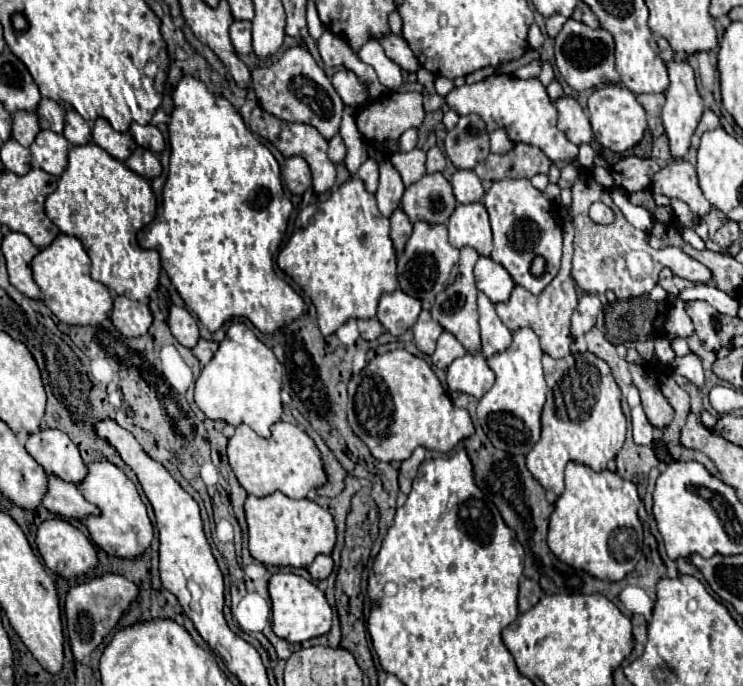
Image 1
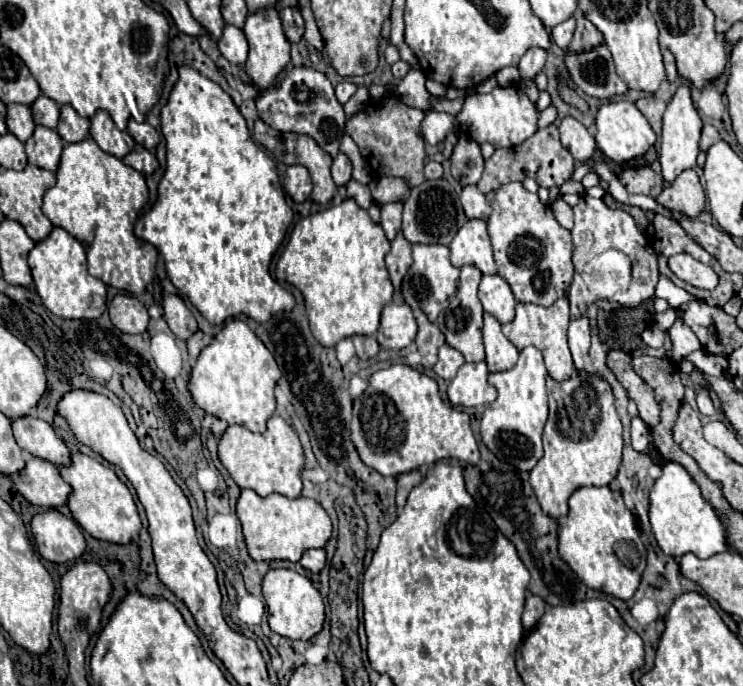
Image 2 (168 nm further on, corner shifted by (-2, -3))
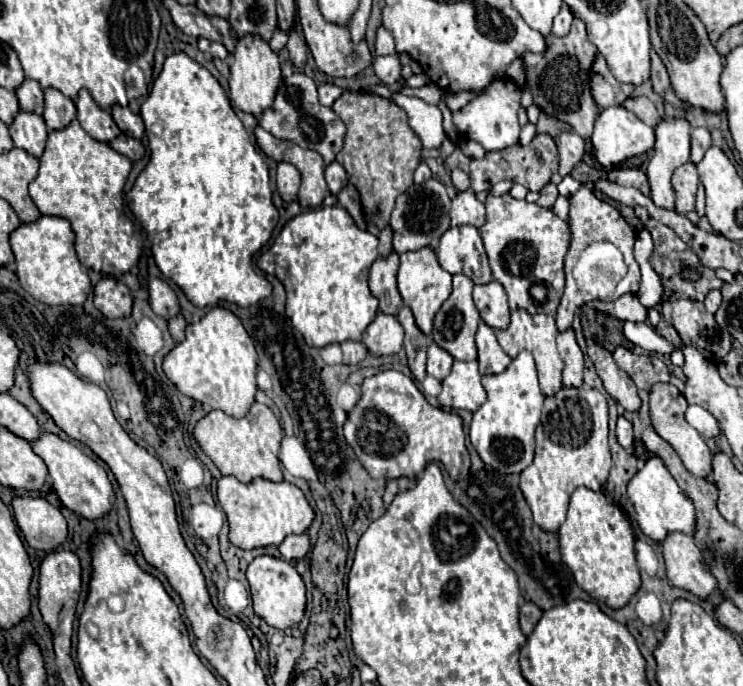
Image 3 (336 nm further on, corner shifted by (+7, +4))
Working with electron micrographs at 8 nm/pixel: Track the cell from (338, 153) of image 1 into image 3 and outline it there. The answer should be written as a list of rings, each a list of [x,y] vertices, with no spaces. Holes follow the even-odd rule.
[[[331,162],[331,164],[327,164],[327,168],[325,168],[325,180],[327,180],[327,186],[329,186],[329,190],[333,192],[333,194],[337,194],[345,184],[347,184],[347,172],[345,172],[345,168],[339,164],[339,162]]]

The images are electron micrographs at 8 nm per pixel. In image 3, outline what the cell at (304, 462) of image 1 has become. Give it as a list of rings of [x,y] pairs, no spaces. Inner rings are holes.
[[[255,402],[245,418],[231,418],[221,410],[211,410],[205,418],[197,422],[195,438],[201,450],[225,476],[231,474],[241,482],[251,482],[253,478],[283,482],[283,472],[277,458],[283,440],[283,430],[269,406]]]

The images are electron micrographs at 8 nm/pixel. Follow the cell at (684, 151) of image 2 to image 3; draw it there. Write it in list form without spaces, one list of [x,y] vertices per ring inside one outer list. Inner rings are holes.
[[[663,118],[655,126],[655,146],[651,152],[647,176],[651,184],[651,198],[657,206],[673,210],[671,176],[675,168],[689,162],[689,132],[685,118]]]

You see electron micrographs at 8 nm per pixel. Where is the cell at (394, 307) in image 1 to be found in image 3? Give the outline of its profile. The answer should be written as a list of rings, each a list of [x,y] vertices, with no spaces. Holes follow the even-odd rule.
[[[379,312],[375,320],[367,326],[363,344],[371,354],[397,354],[403,346],[403,326],[397,316],[387,316]]]

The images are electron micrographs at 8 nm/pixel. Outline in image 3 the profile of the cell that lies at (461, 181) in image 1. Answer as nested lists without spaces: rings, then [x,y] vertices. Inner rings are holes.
[[[471,190],[457,192],[453,198],[453,208],[451,208],[451,226],[461,226],[461,224],[471,224],[471,226],[481,226],[485,222],[485,206],[475,198]]]

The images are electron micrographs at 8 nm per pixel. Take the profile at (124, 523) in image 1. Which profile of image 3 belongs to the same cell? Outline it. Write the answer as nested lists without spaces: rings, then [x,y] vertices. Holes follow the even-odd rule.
[[[41,434],[31,444],[33,444],[33,452],[41,456],[43,462],[47,464],[49,476],[53,480],[53,488],[65,508],[73,510],[77,516],[85,520],[99,520],[115,508],[115,492],[107,472],[93,458],[89,458],[81,448],[61,440],[55,434]]]

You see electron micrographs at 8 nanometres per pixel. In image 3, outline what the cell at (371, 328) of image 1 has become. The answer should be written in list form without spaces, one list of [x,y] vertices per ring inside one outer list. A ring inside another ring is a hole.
[[[353,340],[343,342],[341,350],[343,350],[343,362],[345,364],[359,364],[367,356],[367,348],[361,342],[353,342]]]

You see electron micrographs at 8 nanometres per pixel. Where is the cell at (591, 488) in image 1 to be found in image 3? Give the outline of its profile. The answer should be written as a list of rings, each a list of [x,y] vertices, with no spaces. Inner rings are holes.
[[[583,486],[571,494],[567,520],[557,532],[559,548],[563,562],[569,566],[575,582],[585,592],[599,602],[605,602],[609,608],[621,608],[641,586],[639,568],[635,562],[635,538],[631,536],[633,530],[625,512],[619,508],[609,508],[601,514],[599,506],[615,504],[611,504],[603,492],[593,492]]]

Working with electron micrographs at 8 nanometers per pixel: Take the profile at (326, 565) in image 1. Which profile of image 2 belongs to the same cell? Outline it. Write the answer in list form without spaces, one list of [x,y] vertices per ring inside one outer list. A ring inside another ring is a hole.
[[[308,549],[300,557],[300,565],[312,573],[320,573],[320,569],[326,565],[326,553],[324,549]]]

